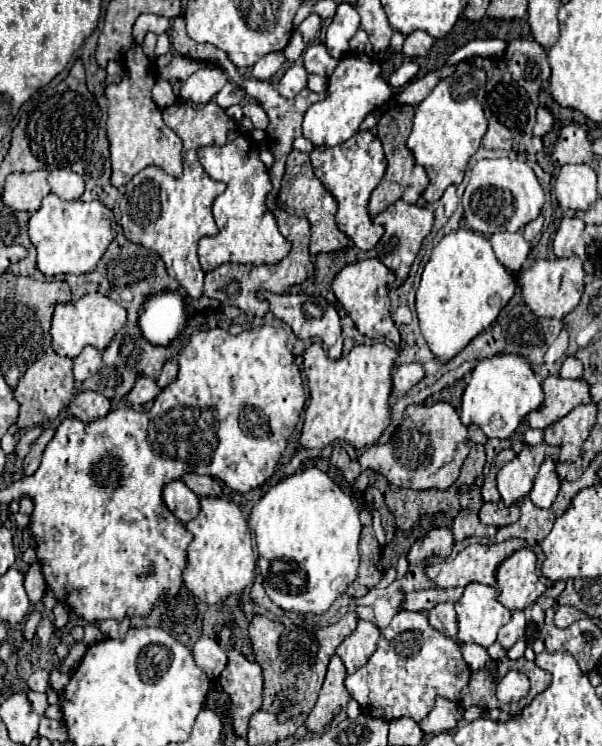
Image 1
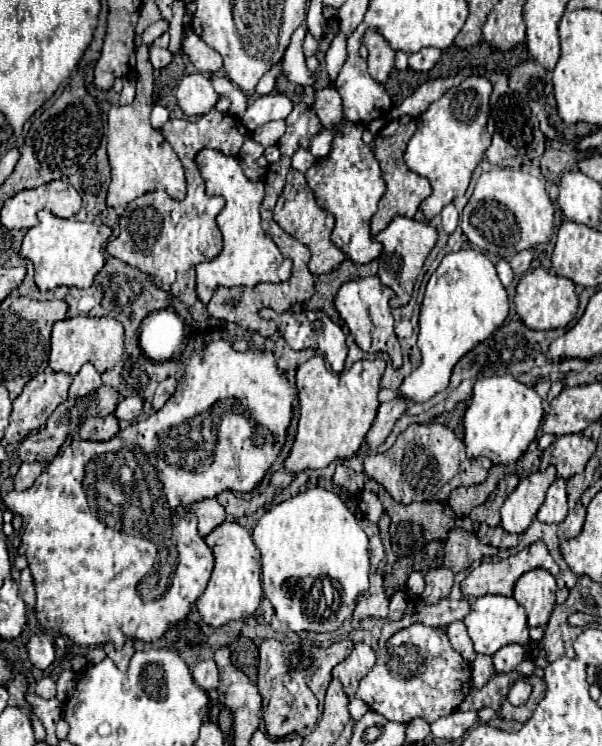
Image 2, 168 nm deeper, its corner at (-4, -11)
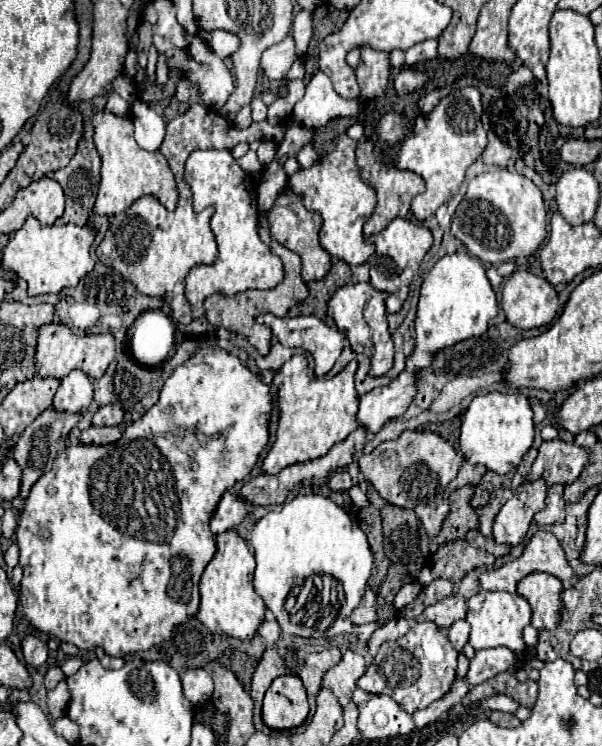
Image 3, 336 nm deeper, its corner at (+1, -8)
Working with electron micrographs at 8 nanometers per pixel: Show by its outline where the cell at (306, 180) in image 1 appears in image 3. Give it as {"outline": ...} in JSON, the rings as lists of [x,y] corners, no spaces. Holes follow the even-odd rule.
{"outline":[[[286,187],[274,207],[268,213],[268,221],[270,221],[270,233],[276,241],[280,241],[282,245],[286,245],[288,249],[296,251],[302,257],[302,279],[304,281],[314,281],[314,279],[322,279],[328,269],[332,267],[332,257],[322,249],[320,241],[318,241],[318,233],[322,227],[322,217],[320,213],[310,213],[306,211],[306,207],[300,201],[300,195],[296,195],[290,187]]]}

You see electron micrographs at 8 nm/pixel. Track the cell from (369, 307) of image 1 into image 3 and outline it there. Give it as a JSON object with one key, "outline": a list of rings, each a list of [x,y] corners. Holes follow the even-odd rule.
{"outline":[[[348,283],[340,287],[328,301],[328,313],[334,317],[338,329],[346,333],[352,349],[372,359],[372,369],[370,369],[372,377],[384,375],[394,361],[394,343],[390,339],[388,321],[386,321],[386,305],[384,305],[386,297],[388,293],[378,291],[370,283]]]}

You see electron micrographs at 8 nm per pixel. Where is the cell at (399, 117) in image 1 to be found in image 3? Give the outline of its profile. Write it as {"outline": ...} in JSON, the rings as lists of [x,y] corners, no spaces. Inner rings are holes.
{"outline":[[[366,139],[364,143],[358,145],[356,149],[356,163],[358,163],[358,169],[362,173],[362,179],[366,183],[370,183],[374,189],[376,189],[376,195],[378,195],[378,205],[372,213],[372,217],[364,223],[364,235],[370,237],[370,235],[376,235],[380,233],[392,219],[396,217],[406,217],[408,211],[410,211],[410,203],[412,199],[424,191],[424,179],[412,171],[402,171],[402,169],[396,169],[394,165],[386,165],[384,163],[384,157],[382,153],[378,151],[376,147],[378,141],[374,139]]]}

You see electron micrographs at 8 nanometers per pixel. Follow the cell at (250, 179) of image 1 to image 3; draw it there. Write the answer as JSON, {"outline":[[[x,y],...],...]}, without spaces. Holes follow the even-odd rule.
{"outline":[[[206,149],[192,151],[185,164],[184,179],[194,193],[194,209],[214,205],[212,231],[218,243],[218,259],[212,265],[196,265],[186,277],[186,299],[194,309],[194,317],[204,315],[202,301],[208,295],[236,295],[246,289],[274,289],[284,279],[280,257],[272,255],[268,245],[258,237],[258,209],[256,209],[256,181],[246,175],[230,151]]]}

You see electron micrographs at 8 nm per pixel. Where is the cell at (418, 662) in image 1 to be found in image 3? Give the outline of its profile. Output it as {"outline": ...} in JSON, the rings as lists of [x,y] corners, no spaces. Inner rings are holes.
{"outline":[[[430,621],[416,623],[404,637],[400,637],[396,641],[386,641],[380,647],[372,665],[366,669],[366,673],[358,679],[356,685],[372,695],[384,693],[384,695],[392,697],[406,713],[414,713],[418,709],[426,709],[430,703],[438,701],[440,697],[444,697],[450,691],[450,687],[456,679],[456,659],[458,659],[458,651],[450,645],[448,637],[436,625],[432,625]]]}

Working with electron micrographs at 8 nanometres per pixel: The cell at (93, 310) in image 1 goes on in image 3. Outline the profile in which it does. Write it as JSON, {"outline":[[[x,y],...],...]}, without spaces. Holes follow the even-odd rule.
{"outline":[[[48,323],[40,327],[38,349],[36,349],[36,371],[42,377],[66,377],[72,369],[82,369],[88,377],[98,379],[104,375],[114,359],[114,337],[112,333],[74,333],[64,323]]]}

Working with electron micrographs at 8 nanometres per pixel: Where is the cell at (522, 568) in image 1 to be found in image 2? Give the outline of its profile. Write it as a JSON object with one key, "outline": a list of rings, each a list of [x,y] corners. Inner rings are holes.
{"outline":[[[543,568],[531,570],[517,580],[513,598],[527,610],[527,620],[531,628],[547,624],[555,608],[555,592],[557,582]]]}

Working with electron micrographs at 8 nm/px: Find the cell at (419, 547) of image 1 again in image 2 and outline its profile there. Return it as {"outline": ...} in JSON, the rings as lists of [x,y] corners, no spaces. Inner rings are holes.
{"outline":[[[433,568],[425,574],[425,592],[421,594],[425,604],[437,604],[447,598],[453,586],[453,572],[449,568]]]}

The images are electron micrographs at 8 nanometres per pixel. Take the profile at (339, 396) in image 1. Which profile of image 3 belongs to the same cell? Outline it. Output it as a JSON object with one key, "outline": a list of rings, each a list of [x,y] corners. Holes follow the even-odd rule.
{"outline":[[[294,355],[284,363],[284,367],[274,377],[278,387],[280,421],[276,441],[262,463],[264,473],[276,475],[288,465],[324,457],[332,445],[342,443],[358,427],[356,413],[360,407],[360,397],[354,387],[356,369],[358,361],[354,359],[336,377],[320,379],[310,373],[308,359],[304,355]]]}

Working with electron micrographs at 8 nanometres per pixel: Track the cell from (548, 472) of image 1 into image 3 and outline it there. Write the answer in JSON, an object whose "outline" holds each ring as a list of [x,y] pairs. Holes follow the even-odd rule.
{"outline":[[[556,483],[548,487],[548,495],[546,495],[546,509],[538,511],[534,515],[534,521],[538,525],[554,525],[554,523],[564,523],[564,497],[562,497],[564,485]]]}

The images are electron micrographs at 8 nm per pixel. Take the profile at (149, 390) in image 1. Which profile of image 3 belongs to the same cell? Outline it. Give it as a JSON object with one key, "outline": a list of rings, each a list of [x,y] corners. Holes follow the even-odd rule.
{"outline":[[[104,405],[100,407],[94,417],[92,417],[92,425],[118,425],[124,419],[124,409],[120,409],[120,405]]]}

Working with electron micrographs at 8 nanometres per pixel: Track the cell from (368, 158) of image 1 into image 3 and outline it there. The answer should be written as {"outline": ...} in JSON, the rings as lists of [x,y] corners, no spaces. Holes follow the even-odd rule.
{"outline":[[[346,133],[338,137],[330,155],[308,169],[296,171],[288,179],[288,185],[302,197],[308,211],[318,211],[322,215],[324,225],[320,229],[320,245],[332,257],[338,257],[348,265],[362,265],[374,253],[374,245],[364,239],[362,225],[376,207],[376,191],[360,177],[360,169],[356,165],[356,141],[352,141]]]}

